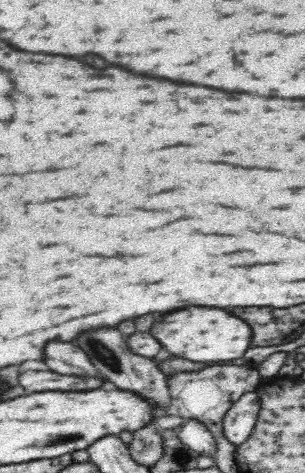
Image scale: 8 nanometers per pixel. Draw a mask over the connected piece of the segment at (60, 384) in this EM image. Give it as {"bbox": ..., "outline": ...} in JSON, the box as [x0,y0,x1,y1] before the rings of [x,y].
{"bbox":[20,370,106,392],"outline":[[[28,370],[20,376],[20,384],[28,392],[46,392],[46,390],[60,390],[60,392],[86,392],[86,390],[98,390],[106,384],[106,380],[98,378],[84,378],[84,376],[64,376],[54,372],[34,372]]]}

